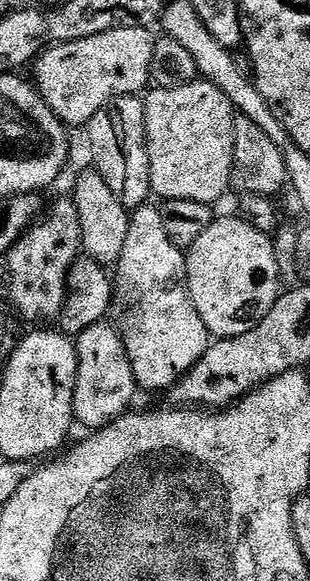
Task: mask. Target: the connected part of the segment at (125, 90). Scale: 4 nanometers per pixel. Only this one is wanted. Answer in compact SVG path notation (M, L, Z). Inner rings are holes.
M145 27L108 29L108 33L96 33L96 37L84 37L80 41L45 48L33 68L38 78L38 94L67 128L85 128L105 103L147 90L151 82L150 66L155 41L155 36L150 34Z

